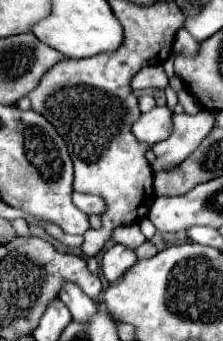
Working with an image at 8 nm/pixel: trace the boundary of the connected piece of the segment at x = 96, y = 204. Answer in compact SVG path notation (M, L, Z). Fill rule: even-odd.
M74 192L74 204L86 212L86 214L94 214L94 216L102 216L106 212L106 202L98 196L90 196L90 194L80 194L80 192Z

